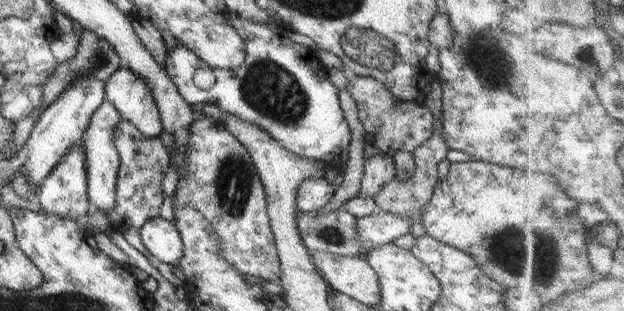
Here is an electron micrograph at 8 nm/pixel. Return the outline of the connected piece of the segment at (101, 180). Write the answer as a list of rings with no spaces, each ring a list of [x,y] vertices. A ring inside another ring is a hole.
[[[105,100],[95,114],[91,116],[89,128],[85,130],[82,140],[85,151],[85,165],[87,170],[87,196],[92,210],[113,210],[115,208],[115,186],[117,186],[118,171],[120,168],[119,153],[115,146],[115,129],[122,120],[120,112]]]

